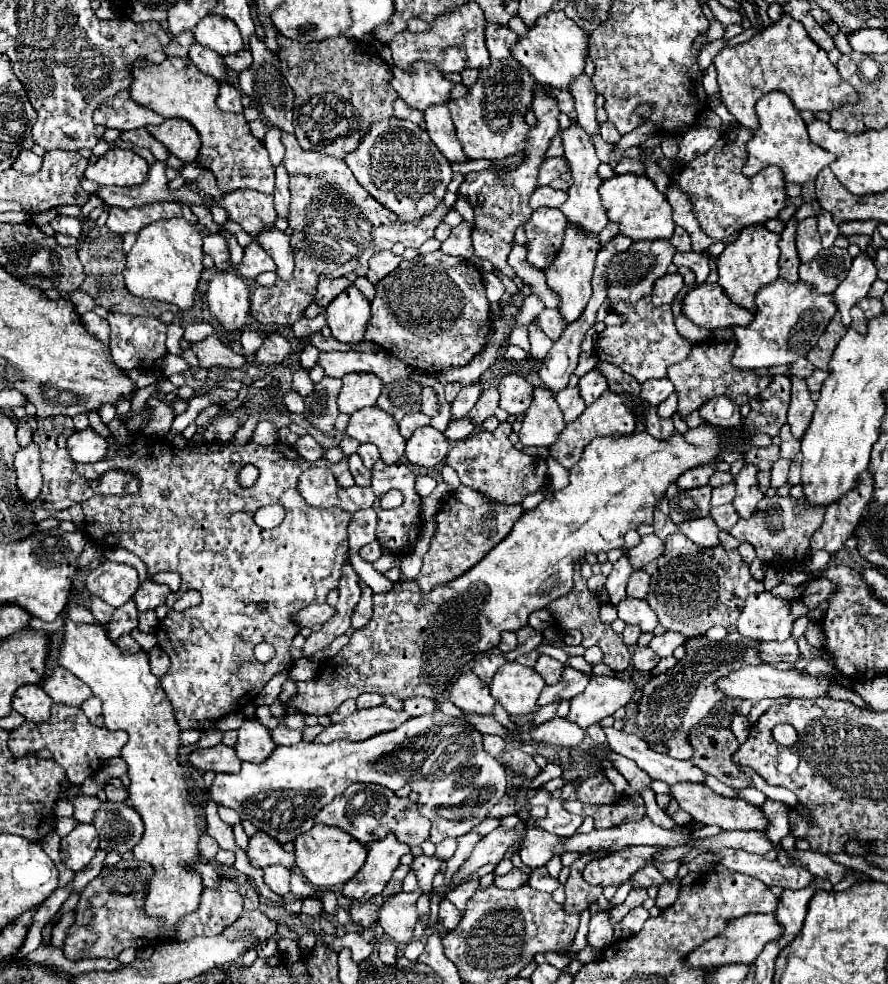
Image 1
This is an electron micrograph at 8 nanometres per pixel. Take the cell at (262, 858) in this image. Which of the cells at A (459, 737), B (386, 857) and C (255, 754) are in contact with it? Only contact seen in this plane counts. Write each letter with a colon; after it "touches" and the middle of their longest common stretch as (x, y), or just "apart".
A: touches (272, 837)
B: apart
C: apart

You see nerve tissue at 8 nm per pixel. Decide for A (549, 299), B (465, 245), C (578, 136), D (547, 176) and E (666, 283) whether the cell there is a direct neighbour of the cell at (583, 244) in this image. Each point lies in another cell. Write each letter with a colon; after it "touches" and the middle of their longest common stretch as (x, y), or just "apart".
A: touches (552, 290)
B: apart
C: touches (583, 231)
D: apart
E: apart

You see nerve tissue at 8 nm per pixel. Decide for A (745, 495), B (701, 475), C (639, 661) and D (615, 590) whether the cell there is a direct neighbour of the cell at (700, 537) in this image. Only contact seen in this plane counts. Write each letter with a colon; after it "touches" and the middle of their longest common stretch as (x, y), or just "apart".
A: apart
B: apart
C: apart
D: apart

